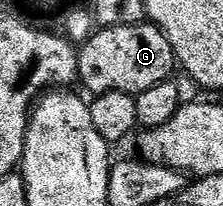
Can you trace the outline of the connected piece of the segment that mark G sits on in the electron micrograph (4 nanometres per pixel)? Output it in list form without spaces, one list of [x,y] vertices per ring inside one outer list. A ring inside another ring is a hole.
[[[151,23],[127,25],[126,27],[110,27],[109,29],[97,28],[88,40],[79,46],[78,71],[80,72],[79,84],[84,84],[89,89],[89,94],[109,93],[122,91],[133,95],[154,87],[154,83],[162,83],[173,76],[172,68],[177,68],[178,62],[166,35]]]

